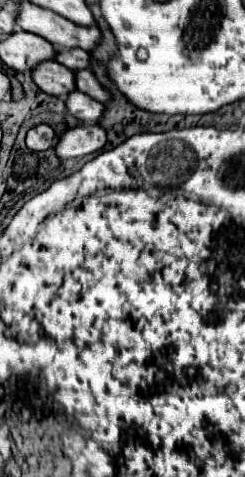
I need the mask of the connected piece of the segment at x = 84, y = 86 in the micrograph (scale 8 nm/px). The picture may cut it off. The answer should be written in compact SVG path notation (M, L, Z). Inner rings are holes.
M83 69L83 71L77 71L75 75L77 75L77 89L79 89L79 91L91 95L93 99L97 99L97 101L101 101L101 103L107 103L107 101L113 99L111 91L105 89L105 87L97 81L97 77L93 75L93 71Z

